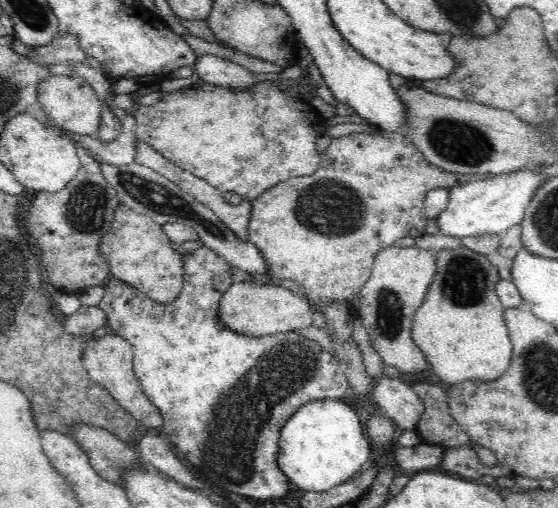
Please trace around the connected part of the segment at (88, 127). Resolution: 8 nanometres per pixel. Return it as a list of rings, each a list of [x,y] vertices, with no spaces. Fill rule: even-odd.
[[[51,75],[39,83],[37,89],[38,106],[42,107],[50,120],[75,135],[95,135],[101,127],[102,103],[96,91],[86,79],[75,76]]]

